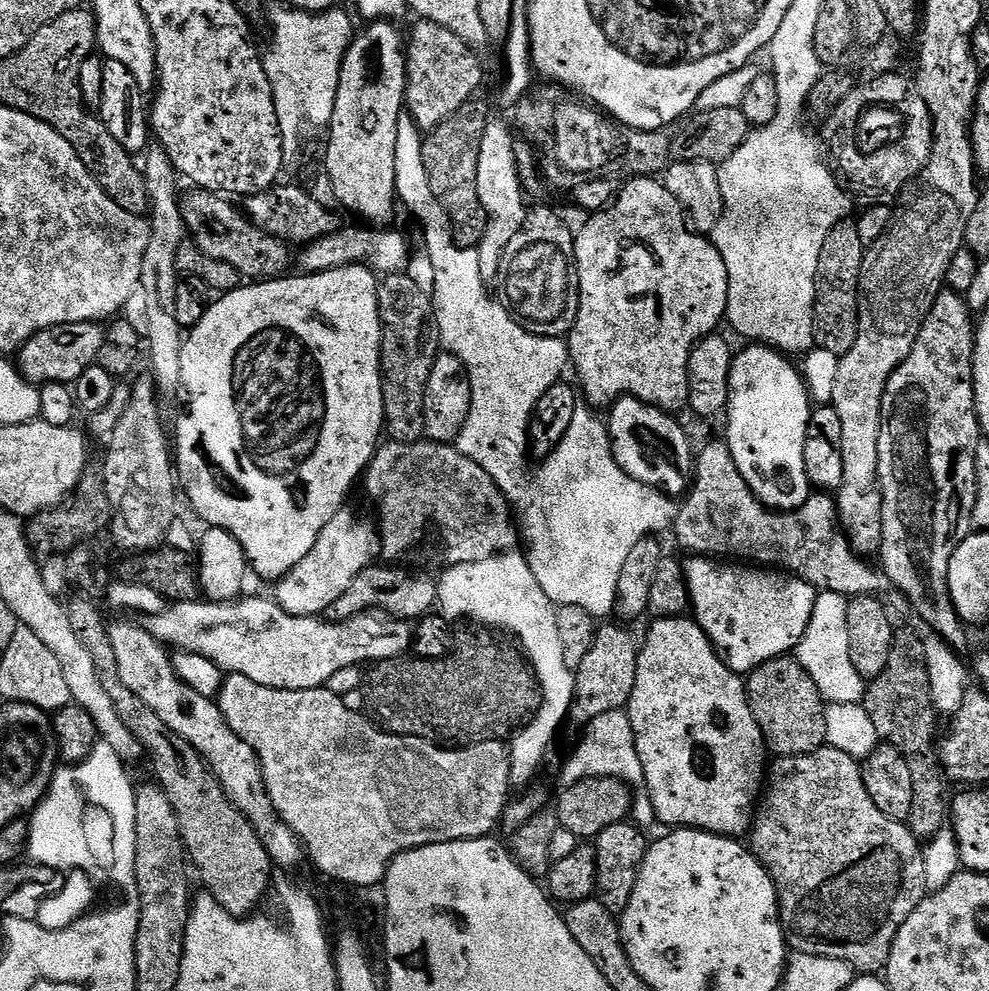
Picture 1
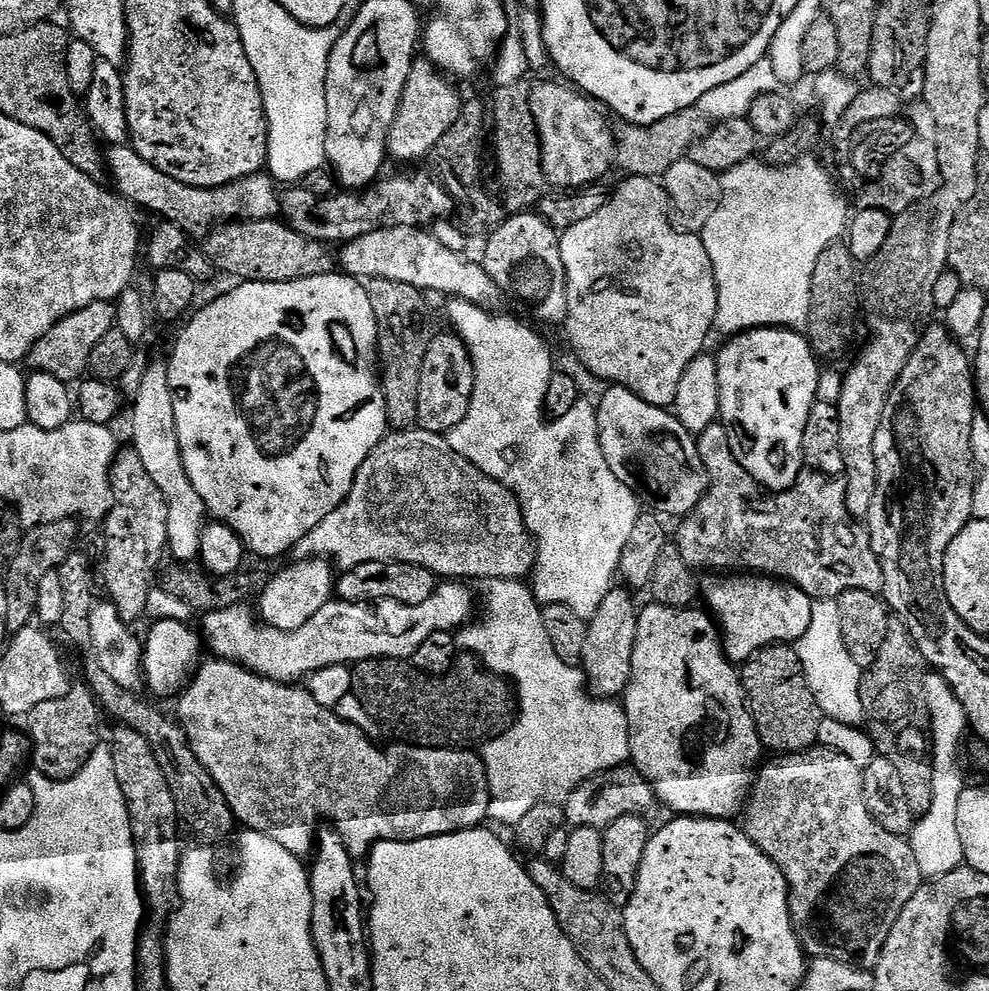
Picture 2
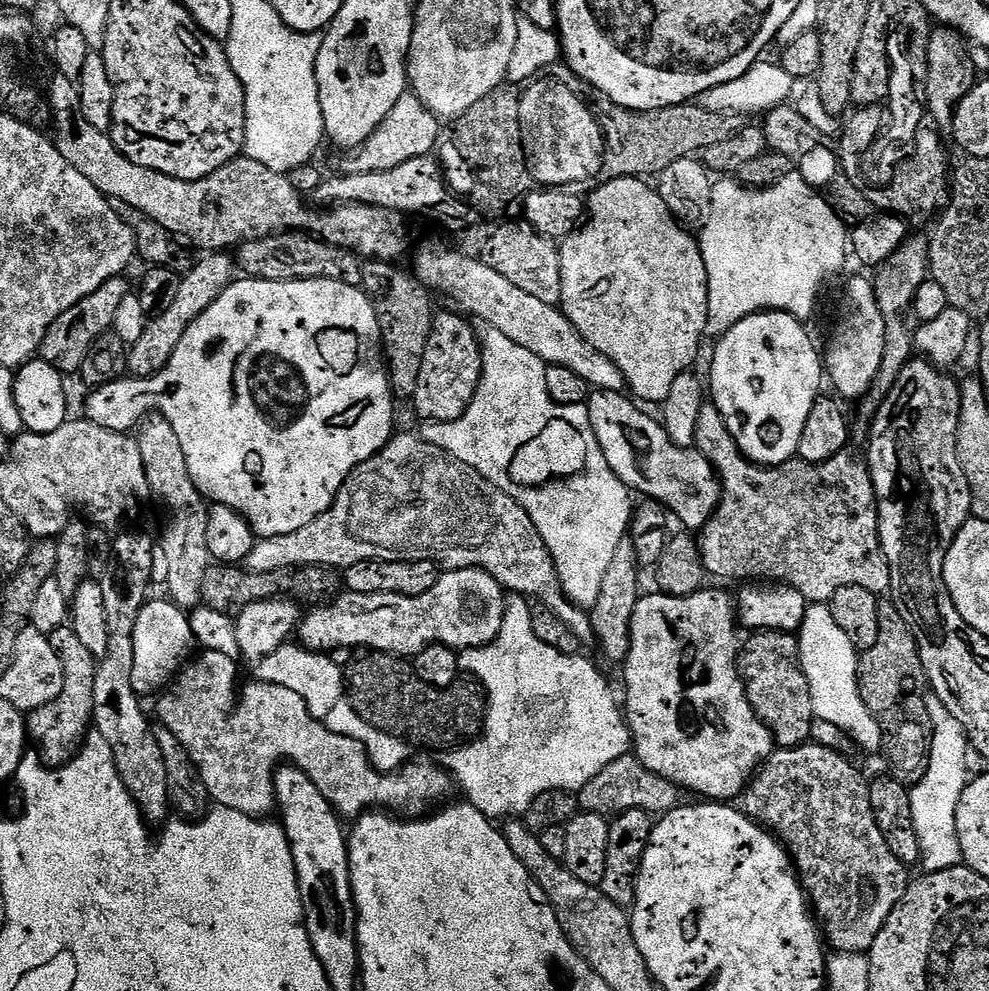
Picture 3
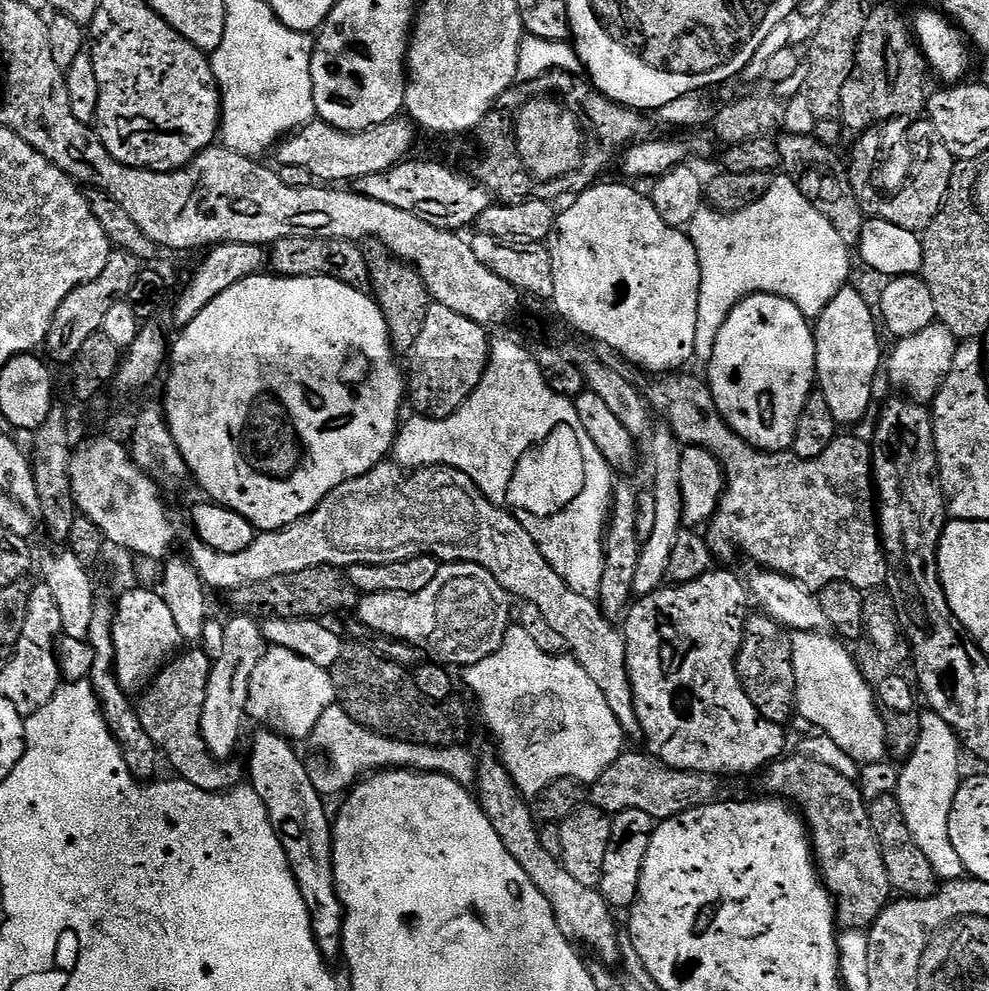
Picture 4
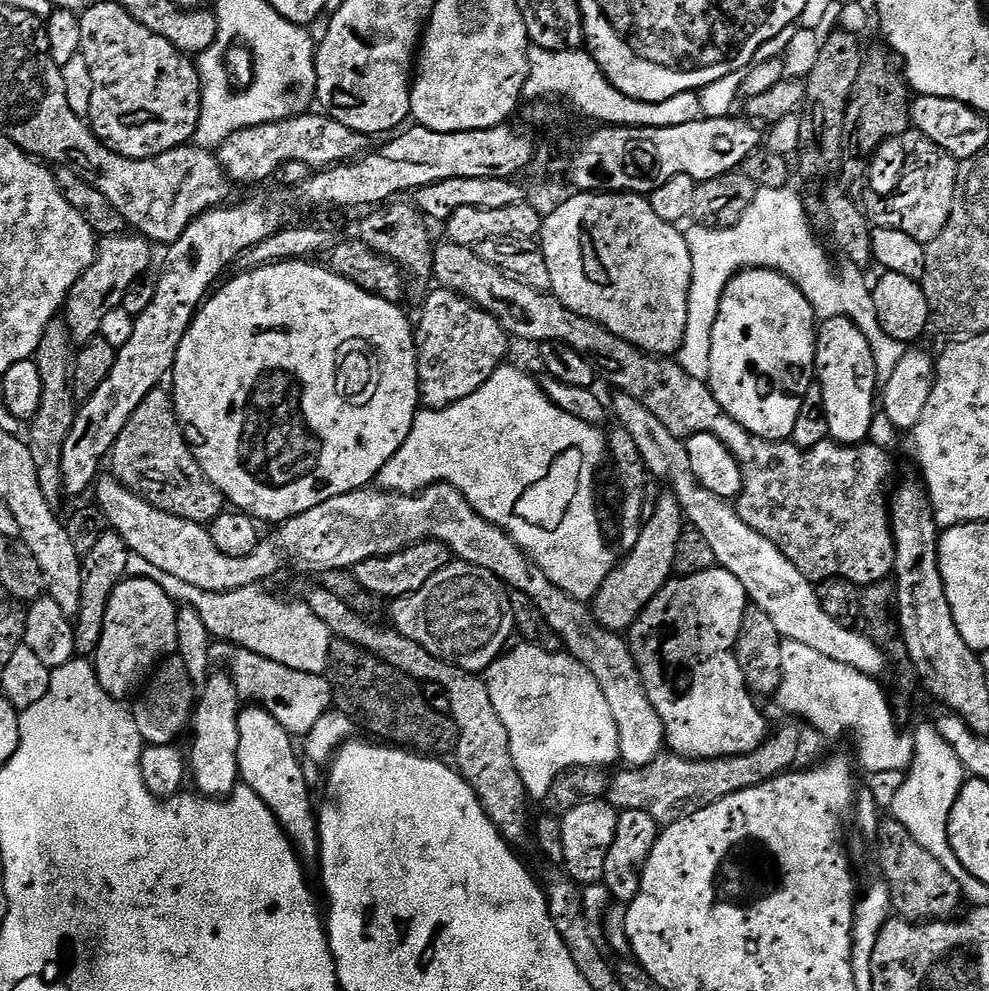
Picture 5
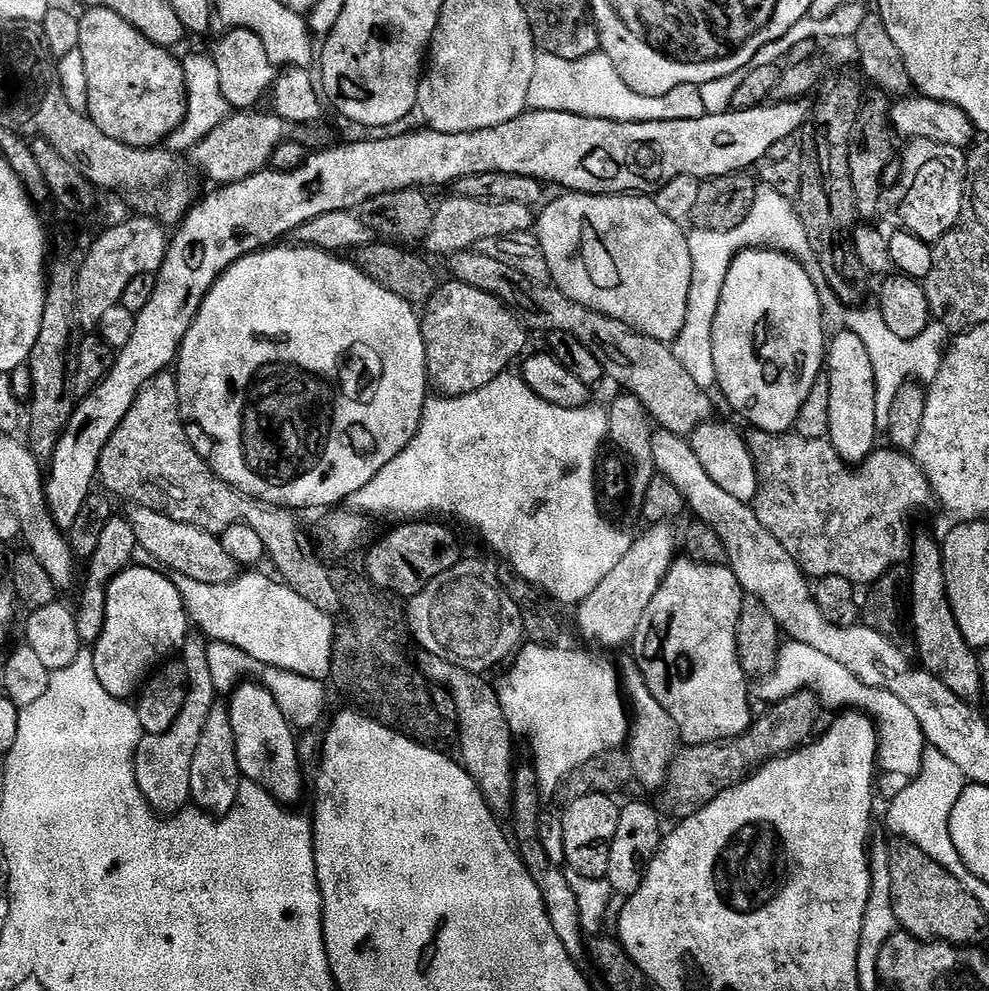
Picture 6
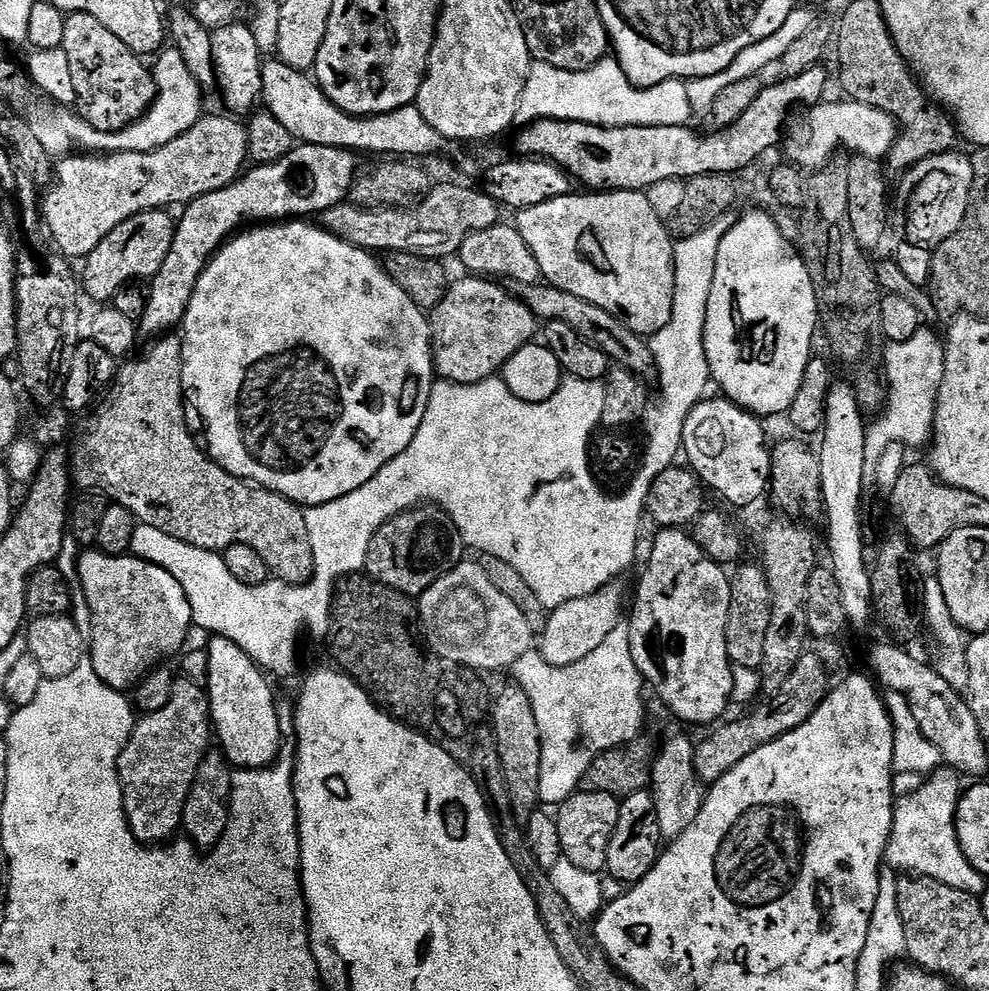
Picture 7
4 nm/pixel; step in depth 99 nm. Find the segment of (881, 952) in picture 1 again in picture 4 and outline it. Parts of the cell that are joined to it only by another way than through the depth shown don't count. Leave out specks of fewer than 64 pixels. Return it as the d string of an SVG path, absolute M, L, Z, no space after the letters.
M791 754L785 755L779 760L773 760L767 768L763 769L762 777L764 776L764 788L769 797L783 798L785 801L791 802L798 809L809 833L810 843L814 853L814 859L817 869L820 873L821 880L824 881L824 887L828 889L830 895L832 895L832 903L836 905L836 918L839 927L844 930L867 930L872 927L874 921L876 921L882 914L882 910L888 907L890 901L894 896L894 889L890 882L890 874L886 874L886 862L882 862L882 850L880 849L880 843L878 838L874 834L874 826L870 822L870 814L868 813L869 801L864 799L864 796L860 790L859 783L855 779L852 780L844 772L839 772L836 768L831 768L828 764L823 764L820 760L815 760L812 756L791 756Z

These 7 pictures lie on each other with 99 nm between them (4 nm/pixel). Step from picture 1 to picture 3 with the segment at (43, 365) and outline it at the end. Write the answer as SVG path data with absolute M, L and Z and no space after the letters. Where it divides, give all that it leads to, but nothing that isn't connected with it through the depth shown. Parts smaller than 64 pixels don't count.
M124 276L110 278L110 282L106 282L98 290L94 290L94 294L90 294L86 298L82 298L82 302L70 306L70 310L66 310L60 315L50 326L48 333L44 335L44 341L40 344L38 353L39 359L49 363L54 370L63 374L79 373L82 362L86 362L86 354L90 354L90 346L94 346L94 342L99 336L104 336L112 331L114 314L118 310L118 305L121 304L122 298L126 298L130 294L126 281Z

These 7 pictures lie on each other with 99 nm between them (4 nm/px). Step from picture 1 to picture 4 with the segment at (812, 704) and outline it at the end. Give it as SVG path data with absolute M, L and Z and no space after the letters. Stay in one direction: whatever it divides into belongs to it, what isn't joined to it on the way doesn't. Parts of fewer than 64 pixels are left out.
M767 614L749 615L744 621L744 640L736 658L736 673L754 706L770 722L787 725L796 712L796 675L792 636L783 624Z

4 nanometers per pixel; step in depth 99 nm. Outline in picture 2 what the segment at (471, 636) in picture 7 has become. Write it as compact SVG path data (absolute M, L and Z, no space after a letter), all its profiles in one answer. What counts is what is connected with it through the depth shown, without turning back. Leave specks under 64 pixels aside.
M444 582L437 587L435 594L426 598L426 602L418 602L418 606L400 604L396 600L378 600L371 606L368 604L351 604L339 598L329 600L306 626L298 626L298 630L278 630L258 619L257 613L248 609L247 603L235 604L229 608L203 613L204 628L202 640L213 657L228 660L232 664L240 664L265 676L268 680L281 682L300 682L312 673L335 664L355 666L363 660L382 659L407 661L415 654L422 642L425 642L436 631L452 632L467 625L472 616L472 592L467 583Z

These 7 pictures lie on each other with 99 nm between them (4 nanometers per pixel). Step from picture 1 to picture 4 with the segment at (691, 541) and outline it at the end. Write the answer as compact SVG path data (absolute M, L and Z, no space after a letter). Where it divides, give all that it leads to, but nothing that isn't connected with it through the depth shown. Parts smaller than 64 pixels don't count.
M660 374L655 377L656 380L649 388L646 388L646 396L649 401L664 400L664 412L668 415L667 424L671 431L680 437L685 445L694 448L704 448L707 452L716 455L716 459L720 461L721 468L724 469L726 477L726 487L724 495L720 498L719 509L711 521L710 528L713 528L718 535L724 540L733 540L750 559L756 563L761 569L769 572L781 572L782 575L788 576L791 580L797 580L800 584L805 584L810 590L819 590L825 588L827 584L834 582L846 582L850 586L861 590L880 590L889 583L890 569L888 567L888 554L884 550L884 542L882 539L882 529L878 523L878 496L874 491L874 465L872 463L872 444L869 441L859 440L856 436L837 435L836 440L826 448L822 454L818 454L818 458L798 458L791 450L783 452L764 452L760 448L756 448L750 442L746 442L739 436L728 423L722 418L722 414L718 410L718 406L714 402L714 394L711 388L703 379L700 380L696 376L680 376L684 374Z

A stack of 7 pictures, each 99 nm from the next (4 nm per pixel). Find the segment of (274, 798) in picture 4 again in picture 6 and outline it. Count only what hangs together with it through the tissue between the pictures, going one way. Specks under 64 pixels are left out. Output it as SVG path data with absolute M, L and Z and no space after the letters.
M244 682L231 693L232 701L226 704L230 726L234 730L234 742L238 754L240 775L245 781L263 786L268 793L281 802L296 800L300 796L300 752L296 749L296 736L293 726L282 716L272 693L259 682Z

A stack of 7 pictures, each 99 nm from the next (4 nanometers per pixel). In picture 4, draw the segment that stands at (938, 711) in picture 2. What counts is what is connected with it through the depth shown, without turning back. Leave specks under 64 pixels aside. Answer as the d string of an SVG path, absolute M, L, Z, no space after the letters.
M921 711L918 746L903 761L894 793L904 811L906 826L910 826L910 834L914 834L914 842L918 842L918 850L926 854L937 877L944 882L963 880L966 876L962 858L958 858L958 850L954 850L954 842L950 842L950 810L962 779L960 752L962 741L956 731L937 712Z

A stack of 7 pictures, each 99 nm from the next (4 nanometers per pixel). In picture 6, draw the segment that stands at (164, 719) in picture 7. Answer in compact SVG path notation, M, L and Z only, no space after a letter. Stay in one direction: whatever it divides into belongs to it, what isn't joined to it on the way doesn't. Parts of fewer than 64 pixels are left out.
M189 635L182 649L182 663L188 675L186 702L180 708L178 718L162 734L145 735L136 747L136 761L132 763L136 771L137 788L152 811L167 818L185 811L192 799L190 790L190 765L194 762L194 750L206 730L206 718L210 718L213 708L218 704L218 693L210 678L207 662L206 640L203 635Z

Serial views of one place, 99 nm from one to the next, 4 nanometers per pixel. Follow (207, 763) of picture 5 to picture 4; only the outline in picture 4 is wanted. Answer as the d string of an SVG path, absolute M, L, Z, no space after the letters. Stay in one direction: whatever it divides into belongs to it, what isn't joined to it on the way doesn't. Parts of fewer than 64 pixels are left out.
M236 616L228 620L222 633L224 641L220 644L220 657L215 657L212 674L208 679L208 693L202 718L200 719L200 733L202 734L208 752L217 760L231 761L240 744L243 734L244 720L248 716L247 700L250 694L251 675L255 667L263 658L266 651L264 629L255 624L248 616Z

